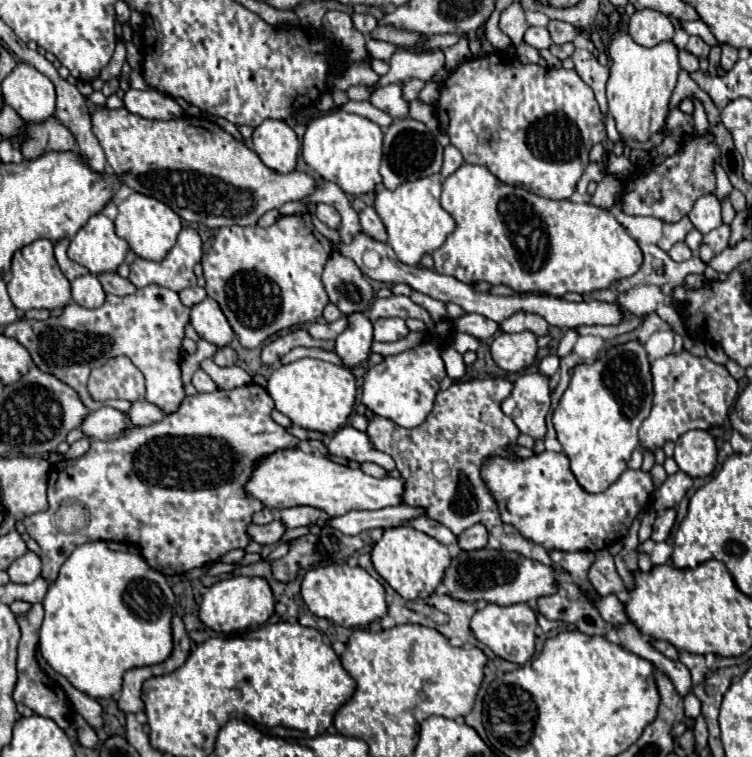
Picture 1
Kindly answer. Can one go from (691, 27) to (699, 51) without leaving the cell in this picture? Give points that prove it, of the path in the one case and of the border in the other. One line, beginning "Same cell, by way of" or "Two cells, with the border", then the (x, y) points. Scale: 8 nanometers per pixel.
Two cells, with the border (690, 36), (701, 37), (706, 43), (708, 43), (708, 45), (711, 46)

